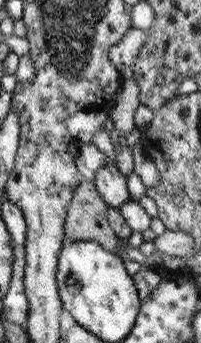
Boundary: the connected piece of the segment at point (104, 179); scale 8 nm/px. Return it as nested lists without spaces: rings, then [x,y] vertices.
[[[114,159],[97,170],[98,173],[93,179],[97,192],[109,207],[120,210],[121,205],[130,198],[126,188],[127,176],[118,170]]]

